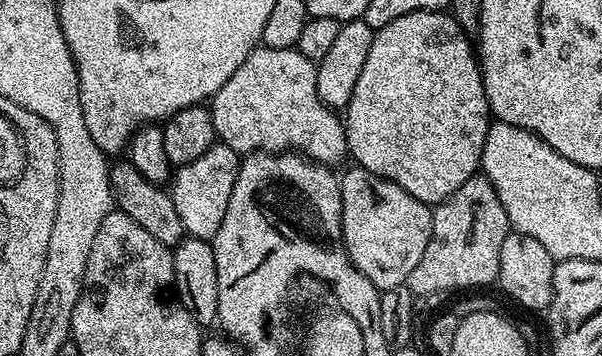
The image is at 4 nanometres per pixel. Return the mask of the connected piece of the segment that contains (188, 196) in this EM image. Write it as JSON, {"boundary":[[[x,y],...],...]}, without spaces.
{"boundary":[[[216,144],[204,152],[192,164],[177,167],[172,174],[172,185],[169,187],[180,215],[180,224],[184,224],[187,235],[192,238],[212,240],[220,232],[220,223],[228,208],[228,199],[232,197],[232,188],[236,188],[236,176],[240,165],[240,156],[232,148]]]}

